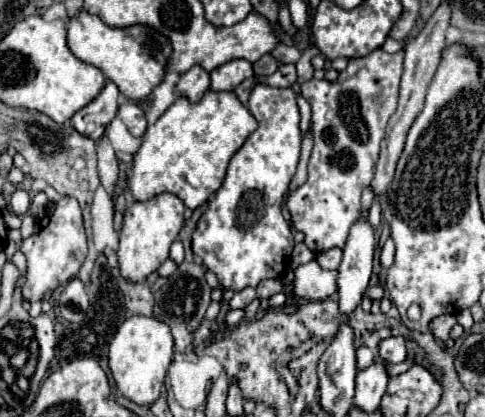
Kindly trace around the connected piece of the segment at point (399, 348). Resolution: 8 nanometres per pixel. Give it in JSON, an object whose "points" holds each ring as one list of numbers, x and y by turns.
{"points":[[392,336,380,342,380,358,386,364,400,364,406,360,406,340,402,336]]}

